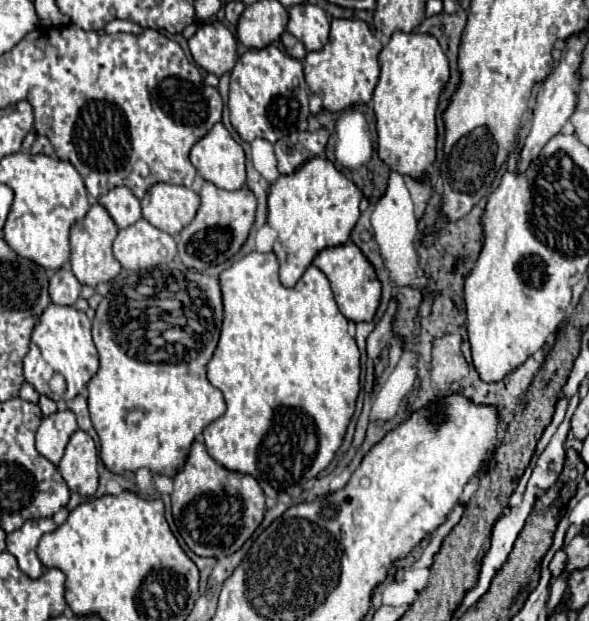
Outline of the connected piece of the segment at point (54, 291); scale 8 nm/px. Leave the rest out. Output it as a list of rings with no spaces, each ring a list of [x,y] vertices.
[[[69,266],[57,270],[49,282],[49,294],[51,302],[57,306],[73,306],[79,298],[81,284],[69,270]]]

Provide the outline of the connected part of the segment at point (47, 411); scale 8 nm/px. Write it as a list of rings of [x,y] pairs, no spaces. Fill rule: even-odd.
[[[41,396],[39,402],[37,402],[37,406],[41,410],[41,418],[47,418],[47,416],[51,416],[51,414],[57,412],[57,404],[51,398],[47,398],[47,396]]]

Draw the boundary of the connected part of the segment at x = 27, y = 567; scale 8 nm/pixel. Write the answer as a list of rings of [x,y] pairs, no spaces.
[[[39,518],[33,522],[25,522],[19,530],[7,534],[7,552],[17,558],[19,568],[31,578],[37,580],[45,572],[43,564],[39,562],[35,550],[43,534],[49,534],[57,528],[53,518]]]

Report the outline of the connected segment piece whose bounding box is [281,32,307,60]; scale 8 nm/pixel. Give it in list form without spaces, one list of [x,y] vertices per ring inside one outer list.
[[[285,32],[285,34],[281,36],[281,44],[283,44],[283,48],[287,50],[287,54],[293,56],[293,58],[297,58],[297,60],[303,60],[305,54],[307,54],[305,46],[303,46],[297,38],[293,38],[293,34],[289,34],[289,32]]]

